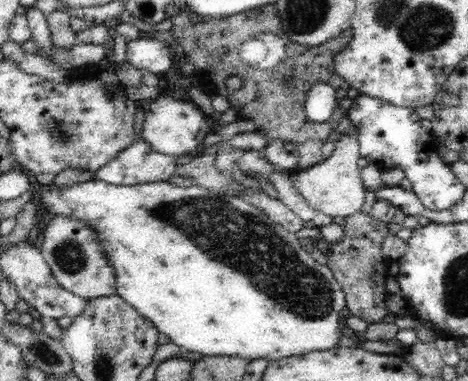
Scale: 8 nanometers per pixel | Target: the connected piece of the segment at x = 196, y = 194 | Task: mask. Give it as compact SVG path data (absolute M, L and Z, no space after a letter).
M98 179L84 183L75 183L71 186L58 186L56 184L41 185L37 201L40 201L41 209L48 215L58 217L61 214L72 214L76 218L86 220L91 227L95 227L100 233L104 250L114 264L116 276L116 294L141 316L150 320L156 326L159 333L165 333L170 341L178 347L184 347L185 351L196 352L202 356L238 356L240 359L260 359L266 357L272 363L276 360L288 359L292 356L303 356L310 352L326 352L335 348L338 339L342 337L338 315L344 309L345 293L340 283L336 281L332 270L321 265L312 258L308 247L302 249L303 241L298 241L295 233L282 228L272 221L259 207L244 201L238 196L228 194L216 194L212 190L198 185L191 187L179 187L176 184L161 181L141 183L138 185L112 185Z

